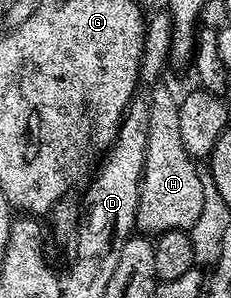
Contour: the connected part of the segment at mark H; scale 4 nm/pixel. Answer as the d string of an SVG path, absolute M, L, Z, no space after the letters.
M163 81L154 82L148 90L147 147L135 227L140 234L149 237L168 230L190 230L198 220L204 202L201 173L196 167L198 164L185 148L180 135L180 102L165 84Z

